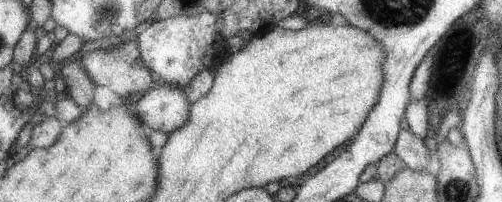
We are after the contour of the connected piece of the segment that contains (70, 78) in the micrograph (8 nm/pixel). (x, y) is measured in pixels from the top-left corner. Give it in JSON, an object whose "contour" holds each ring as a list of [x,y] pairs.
{"contour":[[[76,56],[66,60],[61,68],[61,79],[65,84],[65,96],[70,98],[75,105],[83,110],[92,105],[95,83],[87,77],[87,71],[83,71]]]}

